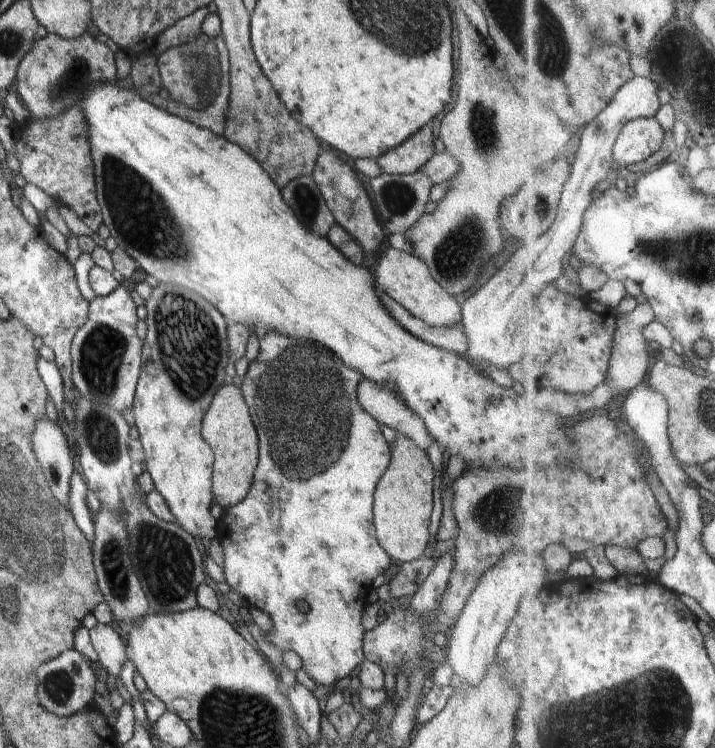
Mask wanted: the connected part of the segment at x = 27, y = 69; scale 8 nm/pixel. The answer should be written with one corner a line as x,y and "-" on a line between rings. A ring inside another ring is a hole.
48,33
44,38
35,40
32,50
19,64
16,74
17,92
30,112
30,118
34,120
46,120
62,114
64,110
72,106
80,105
82,96
103,82
116,83
118,74
115,68
115,53
110,51
104,39
97,39
88,34
82,34
76,40
66,40
54,33

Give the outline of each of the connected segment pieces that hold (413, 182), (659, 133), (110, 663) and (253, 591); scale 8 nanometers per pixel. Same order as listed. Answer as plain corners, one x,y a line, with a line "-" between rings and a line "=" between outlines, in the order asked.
421,170
409,175
382,173
370,181
374,193
374,204
376,204
374,208
387,234
405,233
425,213
424,208
430,202
432,182
=
655,117
635,119
622,130
615,146
615,160
625,166
638,164
662,150
666,130
=
97,623
89,630
89,635
101,666
107,670
112,682
118,682
122,666
128,658
128,648
117,628
114,624
=
268,331
260,334
260,350
258,357
250,361
248,371
243,377
242,396
248,405
254,428
257,432
259,442
259,458
252,486
248,494
234,506
223,509
222,516
217,521
217,538
222,542
224,548
223,572
226,583
237,594
241,594
244,600
251,607
258,606
259,610
264,610
270,614
272,628
270,634
264,633
266,640
270,640
284,653
292,650
300,656
302,660
302,670
316,682
317,685
333,685
345,676
350,676
354,668
358,667
365,660
364,649
362,648
362,638
365,630
362,625
362,614
367,606
369,589
372,587
372,580
384,572
393,571
390,564
390,556
386,550
380,546
376,538
373,523
373,496
378,480
386,472
390,464
391,450
380,430
380,423
368,414
357,399
357,386
362,380
362,374
350,366
346,366
336,354
326,350
324,346
318,346
316,342
302,340
302,338
290,338
278,332

